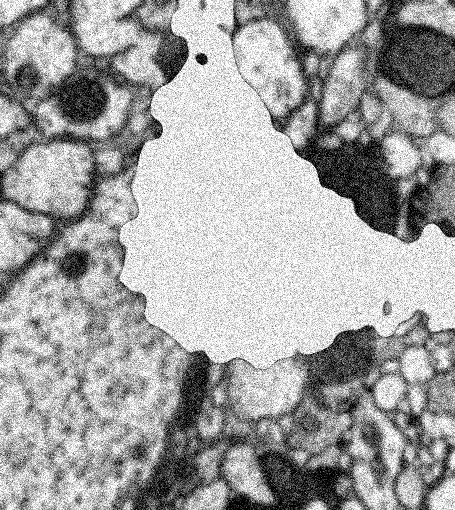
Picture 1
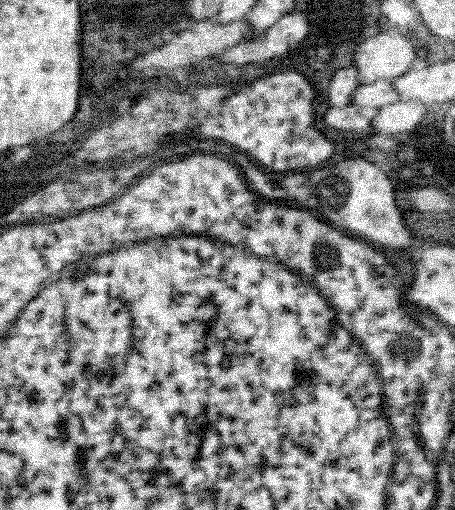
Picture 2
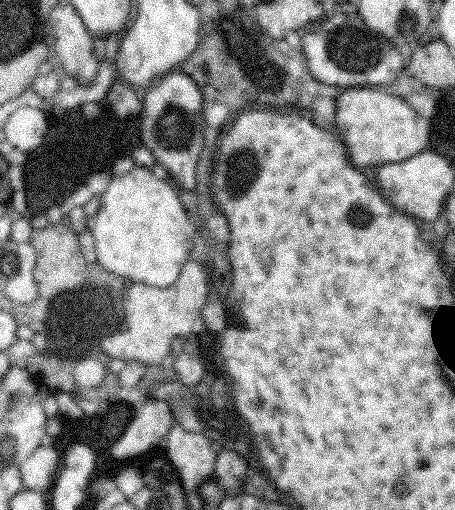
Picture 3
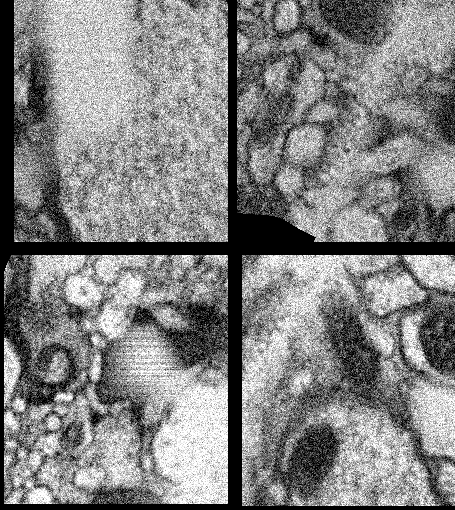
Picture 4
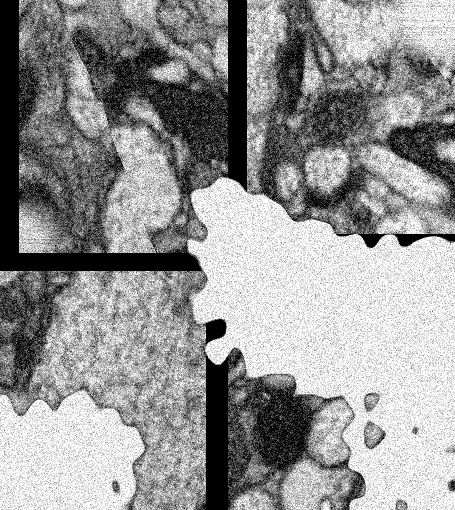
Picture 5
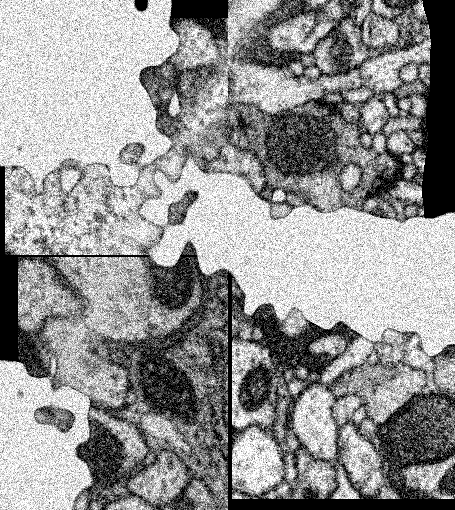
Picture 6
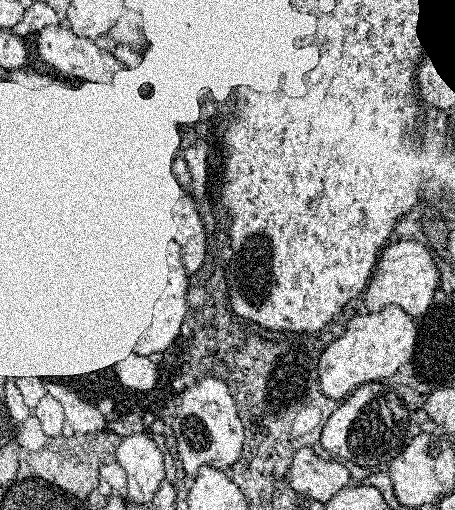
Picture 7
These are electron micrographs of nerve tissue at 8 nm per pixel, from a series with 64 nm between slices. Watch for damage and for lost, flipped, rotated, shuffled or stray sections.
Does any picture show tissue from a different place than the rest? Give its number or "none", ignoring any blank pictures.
2

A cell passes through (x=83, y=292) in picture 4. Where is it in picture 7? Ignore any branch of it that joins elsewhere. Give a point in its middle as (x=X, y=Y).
(x=31, y=437)

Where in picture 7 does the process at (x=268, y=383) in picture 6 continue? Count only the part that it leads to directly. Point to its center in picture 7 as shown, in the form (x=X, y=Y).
(x=208, y=432)

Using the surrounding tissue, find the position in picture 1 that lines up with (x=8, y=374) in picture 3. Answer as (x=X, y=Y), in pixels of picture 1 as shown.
(x=376, y=403)

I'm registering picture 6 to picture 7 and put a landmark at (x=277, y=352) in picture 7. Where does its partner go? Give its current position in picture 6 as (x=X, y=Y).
(x=166, y=351)

